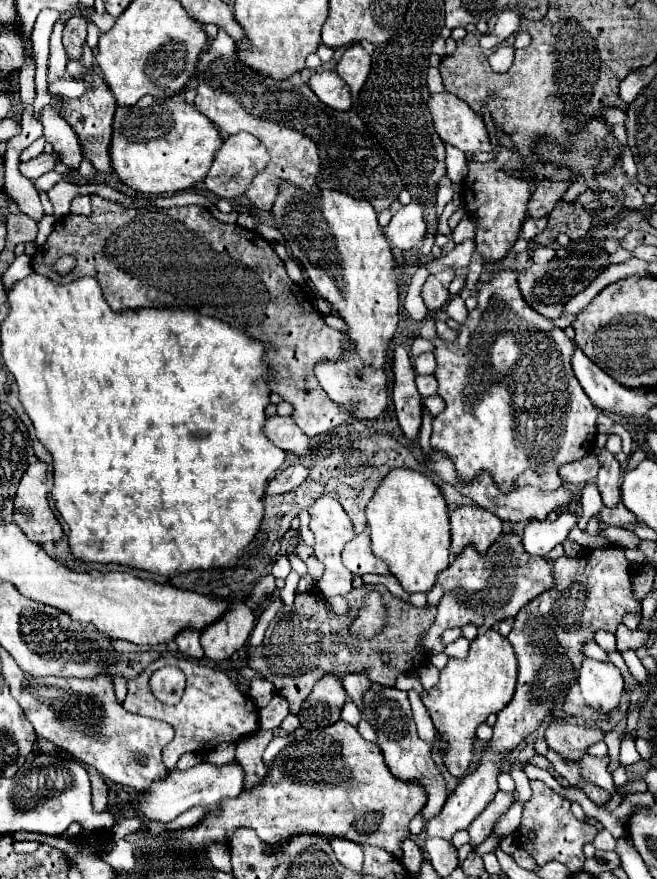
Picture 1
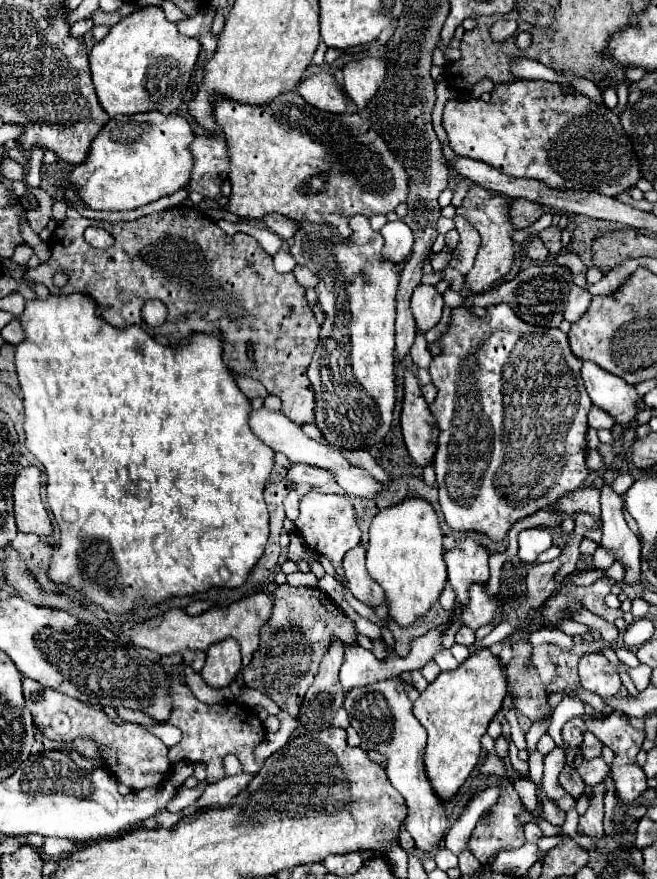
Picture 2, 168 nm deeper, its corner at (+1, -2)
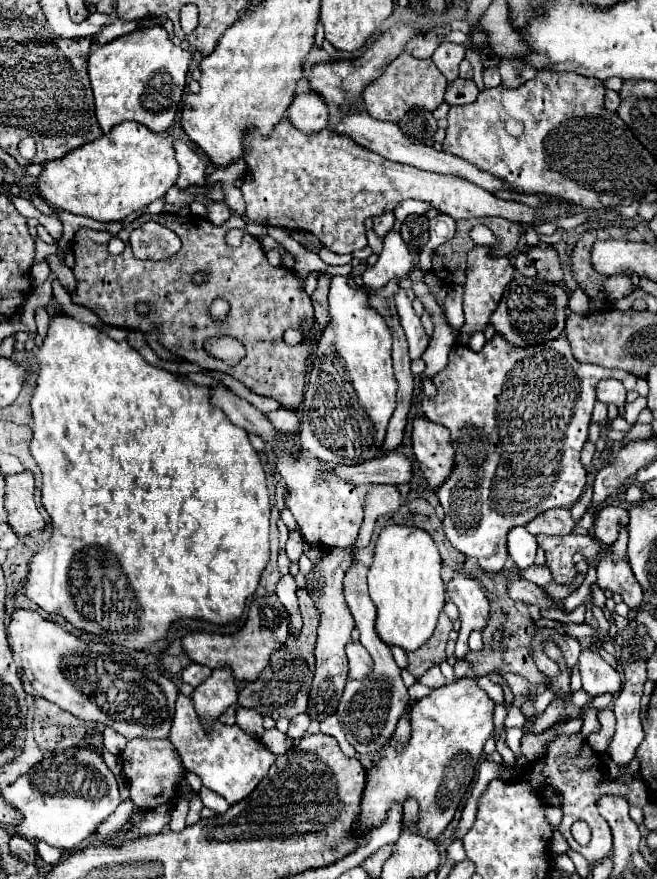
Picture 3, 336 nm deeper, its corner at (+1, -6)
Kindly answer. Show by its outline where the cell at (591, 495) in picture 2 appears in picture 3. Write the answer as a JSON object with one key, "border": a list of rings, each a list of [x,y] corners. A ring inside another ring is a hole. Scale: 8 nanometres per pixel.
{"border":[[[607,504],[601,508],[601,512],[595,512],[595,536],[603,544],[613,544],[619,536],[619,528],[629,524],[627,510],[621,506]]]}

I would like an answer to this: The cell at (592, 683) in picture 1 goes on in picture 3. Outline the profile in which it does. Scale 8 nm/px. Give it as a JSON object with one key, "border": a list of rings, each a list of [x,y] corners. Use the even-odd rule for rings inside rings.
{"border":[[[583,650],[579,656],[579,670],[581,670],[583,688],[589,696],[599,696],[607,692],[613,696],[619,694],[621,674],[613,666],[609,666],[599,654]]]}

